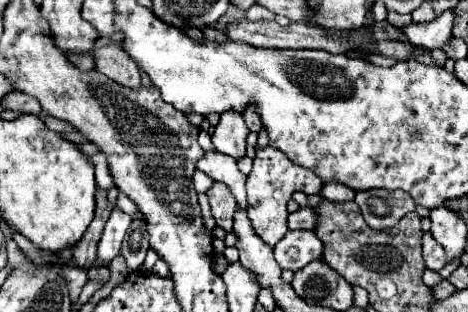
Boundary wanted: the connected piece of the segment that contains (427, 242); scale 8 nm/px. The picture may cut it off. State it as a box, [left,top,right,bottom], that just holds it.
[423,231,447,271]

